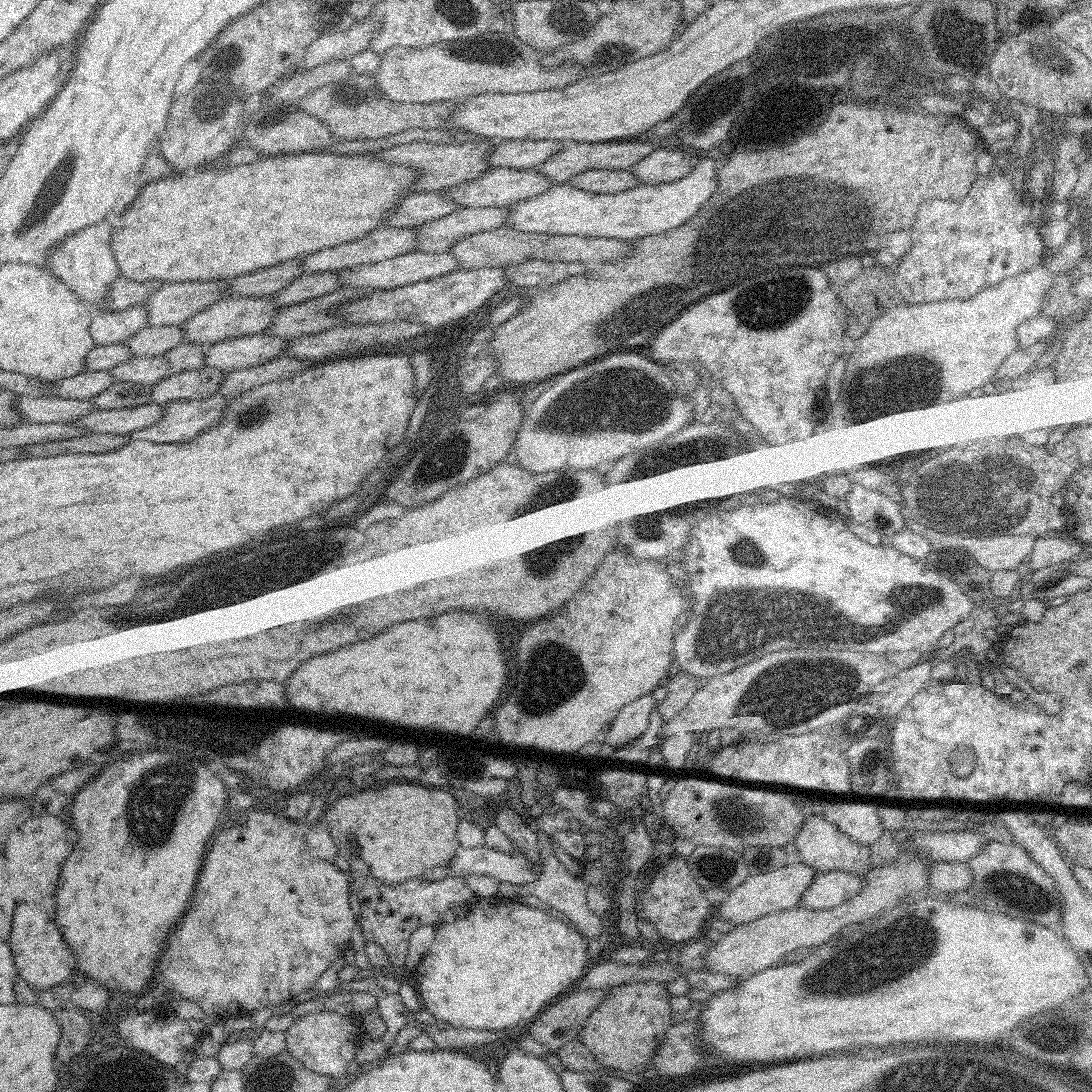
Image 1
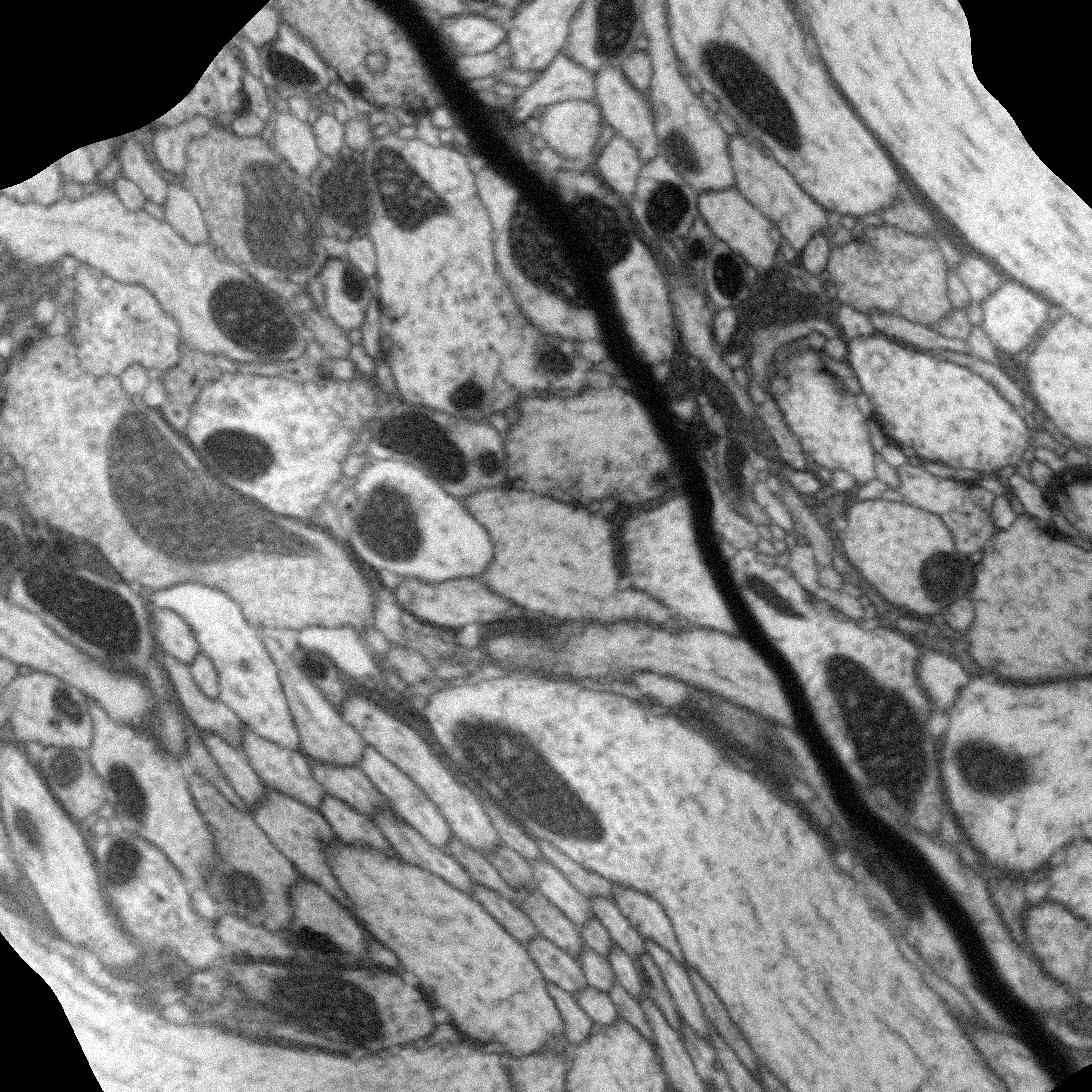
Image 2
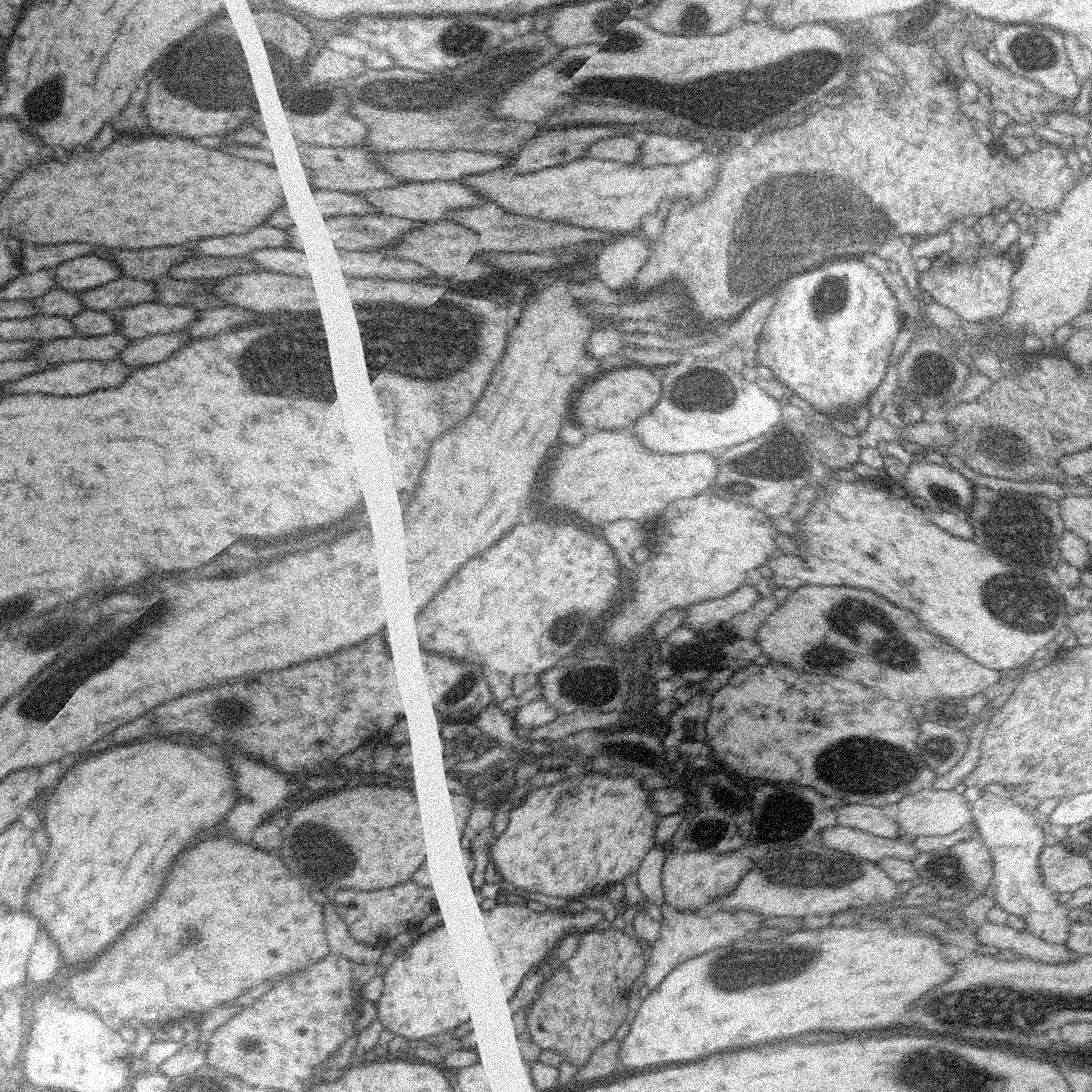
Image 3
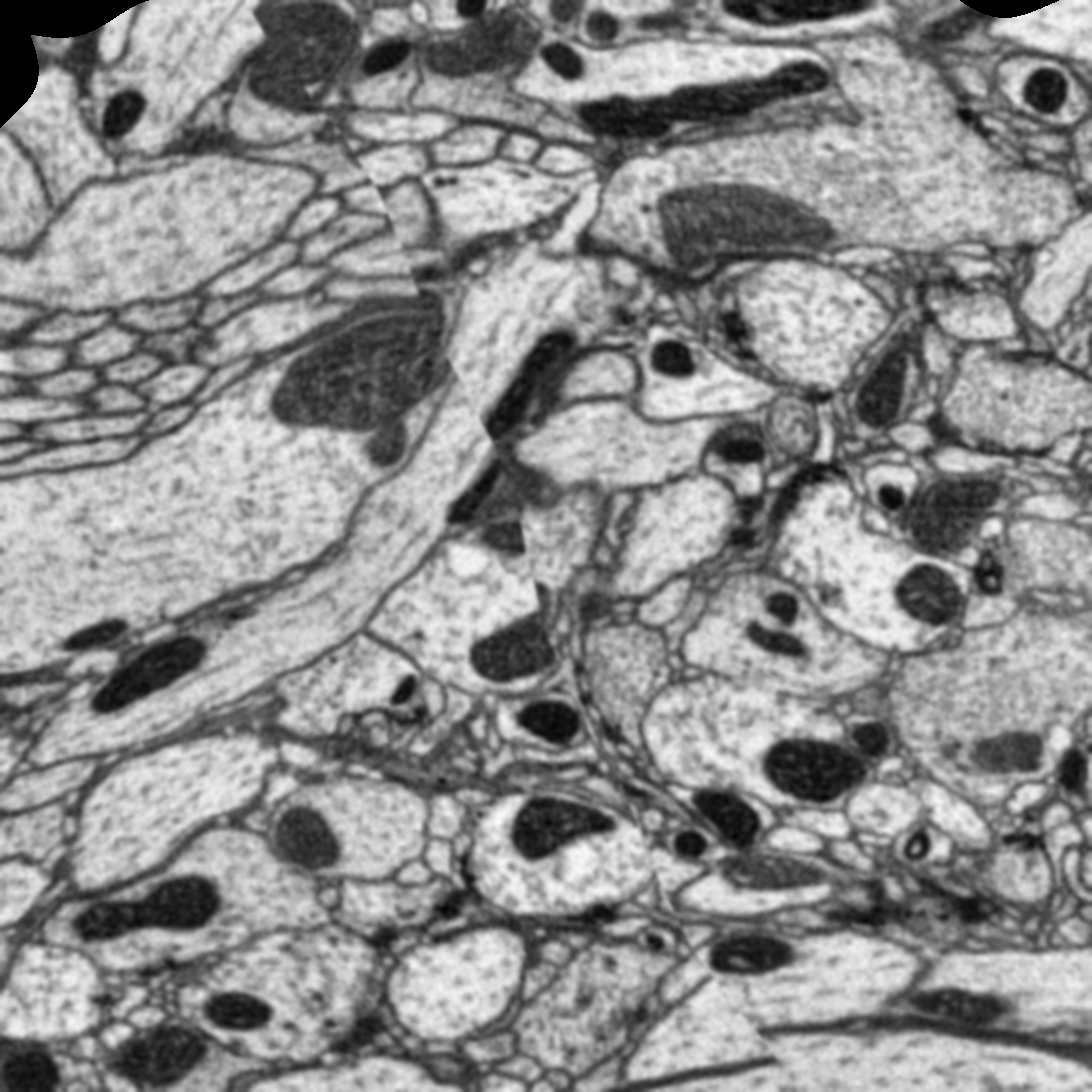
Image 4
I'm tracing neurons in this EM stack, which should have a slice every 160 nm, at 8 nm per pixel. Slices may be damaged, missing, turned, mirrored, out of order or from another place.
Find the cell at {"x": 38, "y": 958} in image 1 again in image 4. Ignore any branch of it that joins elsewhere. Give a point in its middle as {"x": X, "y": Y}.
{"x": 3, "y": 897}

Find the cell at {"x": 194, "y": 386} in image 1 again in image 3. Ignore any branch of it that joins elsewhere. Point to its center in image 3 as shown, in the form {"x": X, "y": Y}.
{"x": 105, "y": 348}

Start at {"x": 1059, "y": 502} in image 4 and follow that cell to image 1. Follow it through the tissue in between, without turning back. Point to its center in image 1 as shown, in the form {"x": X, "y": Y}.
{"x": 1000, "y": 554}

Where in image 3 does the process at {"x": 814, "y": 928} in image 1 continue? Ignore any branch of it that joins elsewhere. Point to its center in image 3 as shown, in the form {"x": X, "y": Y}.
{"x": 680, "y": 938}

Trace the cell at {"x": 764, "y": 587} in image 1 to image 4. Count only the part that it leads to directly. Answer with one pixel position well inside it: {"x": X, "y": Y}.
{"x": 899, "y": 600}

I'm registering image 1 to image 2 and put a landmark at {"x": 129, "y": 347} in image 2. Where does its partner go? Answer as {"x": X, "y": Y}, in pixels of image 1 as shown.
{"x": 936, "y": 249}

